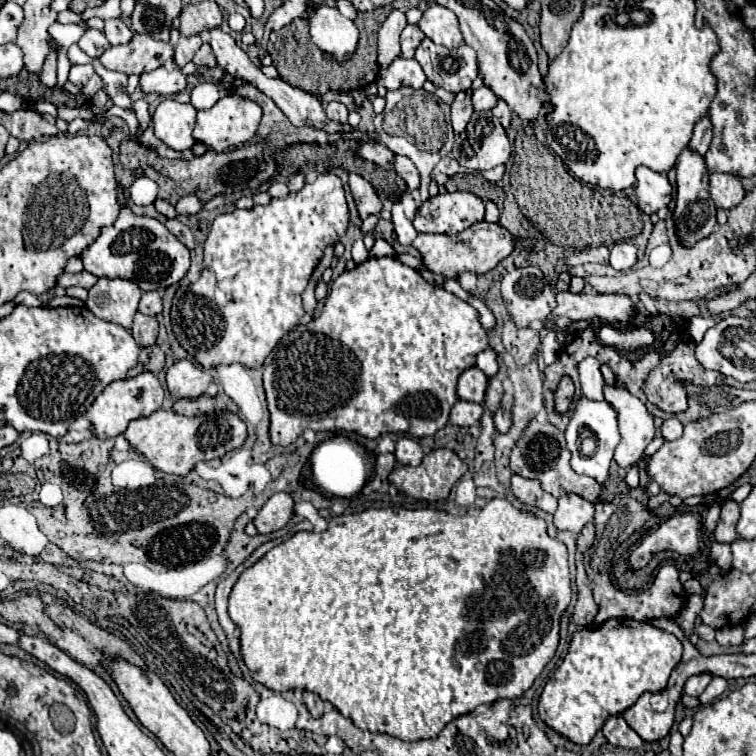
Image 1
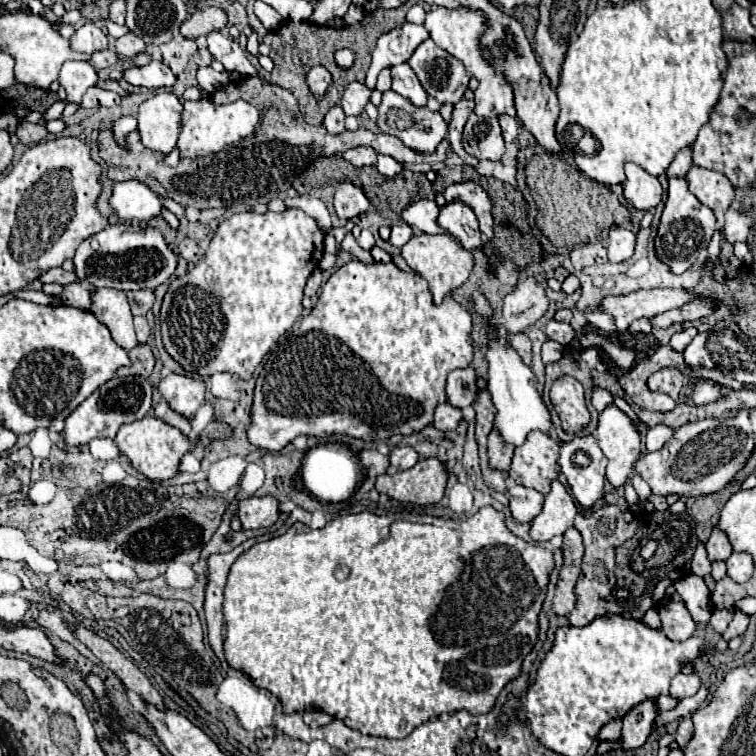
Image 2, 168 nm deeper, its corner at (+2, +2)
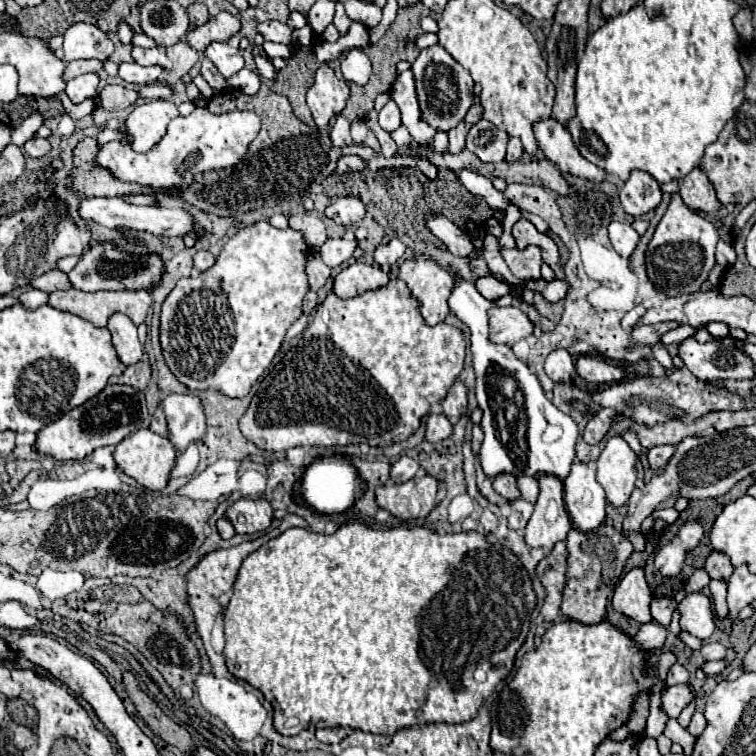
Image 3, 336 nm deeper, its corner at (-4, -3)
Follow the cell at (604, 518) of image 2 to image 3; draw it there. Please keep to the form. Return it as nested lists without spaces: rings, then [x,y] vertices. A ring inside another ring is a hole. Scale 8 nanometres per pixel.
[[[601,524],[591,532],[573,528],[567,534],[567,550],[567,586],[563,590],[561,612],[565,618],[581,624],[599,624],[607,616],[607,604],[611,602],[613,590],[623,572],[623,560],[633,552],[633,544],[611,524]]]

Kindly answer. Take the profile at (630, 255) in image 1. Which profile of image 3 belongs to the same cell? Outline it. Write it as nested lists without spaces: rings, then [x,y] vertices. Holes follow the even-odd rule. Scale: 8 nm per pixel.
[[[611,222],[609,224],[609,238],[611,238],[615,252],[621,258],[629,258],[633,254],[633,250],[637,248],[637,242],[639,242],[639,234],[633,230],[633,226],[623,224],[623,222]]]

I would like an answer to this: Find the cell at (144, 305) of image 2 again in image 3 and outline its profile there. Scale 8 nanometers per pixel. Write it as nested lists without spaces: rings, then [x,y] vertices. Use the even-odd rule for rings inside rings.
[[[77,288],[71,290],[57,290],[49,294],[49,306],[63,310],[63,312],[71,312],[75,316],[81,316],[85,320],[89,320],[95,326],[105,326],[107,318],[113,312],[123,312],[127,314],[135,326],[139,326],[145,316],[147,310],[151,306],[151,294],[147,290],[139,290],[139,292],[83,292]]]

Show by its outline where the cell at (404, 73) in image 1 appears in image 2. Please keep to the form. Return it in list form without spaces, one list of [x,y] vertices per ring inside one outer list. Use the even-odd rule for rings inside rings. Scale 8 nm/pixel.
[[[407,63],[395,65],[391,69],[391,75],[393,75],[393,87],[391,89],[395,93],[399,93],[405,99],[409,99],[415,107],[425,107],[427,105],[427,93],[421,87],[417,75],[413,73],[413,69]]]

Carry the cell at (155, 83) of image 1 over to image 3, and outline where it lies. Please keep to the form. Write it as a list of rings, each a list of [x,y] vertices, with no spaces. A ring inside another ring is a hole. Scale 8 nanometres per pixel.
[[[125,62],[119,66],[119,76],[129,82],[129,84],[137,84],[137,86],[145,86],[145,84],[155,84],[161,76],[163,68],[161,66],[139,66],[135,62]]]

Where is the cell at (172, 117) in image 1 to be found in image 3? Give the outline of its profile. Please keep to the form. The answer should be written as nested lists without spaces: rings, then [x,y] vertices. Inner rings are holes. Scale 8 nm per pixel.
[[[169,100],[141,102],[123,122],[123,128],[133,134],[131,148],[135,152],[151,150],[165,136],[167,124],[177,116],[179,110]]]

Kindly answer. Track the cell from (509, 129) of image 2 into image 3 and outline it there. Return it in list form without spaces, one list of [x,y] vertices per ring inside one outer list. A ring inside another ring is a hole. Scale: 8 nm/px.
[[[509,138],[509,144],[507,144],[507,160],[513,162],[513,160],[521,160],[521,154],[523,154],[523,144],[519,142],[519,138]]]

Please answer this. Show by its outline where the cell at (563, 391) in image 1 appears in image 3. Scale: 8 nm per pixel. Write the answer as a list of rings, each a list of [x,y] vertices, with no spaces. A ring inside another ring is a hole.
[[[685,366],[683,368],[673,368],[671,374],[665,374],[663,378],[653,378],[653,376],[639,376],[633,380],[623,380],[607,390],[595,392],[595,402],[601,404],[601,410],[589,418],[583,440],[587,444],[597,444],[609,430],[611,420],[615,414],[625,414],[635,418],[637,422],[643,422],[645,426],[653,426],[659,422],[667,422],[669,418],[683,418],[685,422],[695,420],[701,414],[707,414],[711,410],[741,410],[747,406],[745,398],[723,390],[713,390],[711,384],[695,378]]]

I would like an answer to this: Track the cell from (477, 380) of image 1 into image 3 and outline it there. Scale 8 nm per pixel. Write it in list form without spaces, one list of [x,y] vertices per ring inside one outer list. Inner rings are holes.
[[[455,380],[455,384],[447,392],[447,398],[441,404],[443,414],[449,420],[457,420],[459,416],[467,414],[467,386],[461,380]]]

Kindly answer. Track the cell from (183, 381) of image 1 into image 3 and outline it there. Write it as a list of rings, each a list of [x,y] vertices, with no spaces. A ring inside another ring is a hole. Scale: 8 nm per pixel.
[[[169,394],[163,400],[163,410],[169,422],[169,440],[175,444],[179,454],[187,448],[187,444],[203,438],[205,412],[201,398],[191,394]]]

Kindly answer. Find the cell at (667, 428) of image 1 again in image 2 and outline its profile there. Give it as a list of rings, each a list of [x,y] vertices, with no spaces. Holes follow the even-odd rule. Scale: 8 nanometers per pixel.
[[[657,425],[657,427],[649,429],[647,435],[645,435],[645,447],[647,447],[647,451],[651,453],[651,451],[661,449],[671,439],[671,435],[673,435],[673,429],[669,429],[665,425]]]

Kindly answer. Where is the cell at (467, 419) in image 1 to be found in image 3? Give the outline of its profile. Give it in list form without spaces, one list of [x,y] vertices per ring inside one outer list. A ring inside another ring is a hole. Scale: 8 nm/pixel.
[[[429,414],[427,416],[427,432],[425,440],[429,442],[441,442],[453,434],[453,424],[445,414]]]

